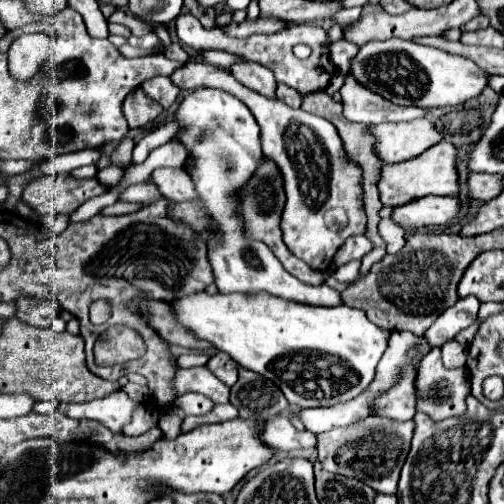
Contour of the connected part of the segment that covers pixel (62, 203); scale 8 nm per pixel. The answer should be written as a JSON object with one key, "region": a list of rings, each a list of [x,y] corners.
{"region":[[[69,174],[37,176],[23,190],[23,202],[41,216],[71,214],[93,196],[105,194],[107,188],[97,180],[77,180]]]}

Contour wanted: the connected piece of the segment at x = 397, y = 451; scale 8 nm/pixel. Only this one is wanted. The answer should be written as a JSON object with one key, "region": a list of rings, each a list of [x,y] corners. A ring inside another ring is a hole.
{"region":[[[373,416],[371,420],[361,420],[359,424],[323,432],[317,436],[319,460],[327,472],[341,474],[347,478],[357,478],[383,494],[395,494],[399,472],[411,446],[413,428],[415,428],[413,420],[395,422],[395,420]]]}

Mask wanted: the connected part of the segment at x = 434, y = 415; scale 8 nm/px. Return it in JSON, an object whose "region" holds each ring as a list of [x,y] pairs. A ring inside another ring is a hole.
{"region":[[[435,348],[425,360],[419,364],[417,378],[415,378],[415,394],[417,394],[417,412],[431,416],[431,420],[445,420],[451,416],[461,416],[465,412],[465,398],[469,392],[469,372],[467,368],[449,370],[441,362],[441,352]]]}

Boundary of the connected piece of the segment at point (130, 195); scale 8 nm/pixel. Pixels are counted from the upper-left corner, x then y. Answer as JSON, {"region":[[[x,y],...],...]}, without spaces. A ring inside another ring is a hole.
{"region":[[[131,184],[129,188],[125,188],[125,200],[133,200],[133,202],[155,202],[159,200],[161,192],[157,190],[155,184]]]}

